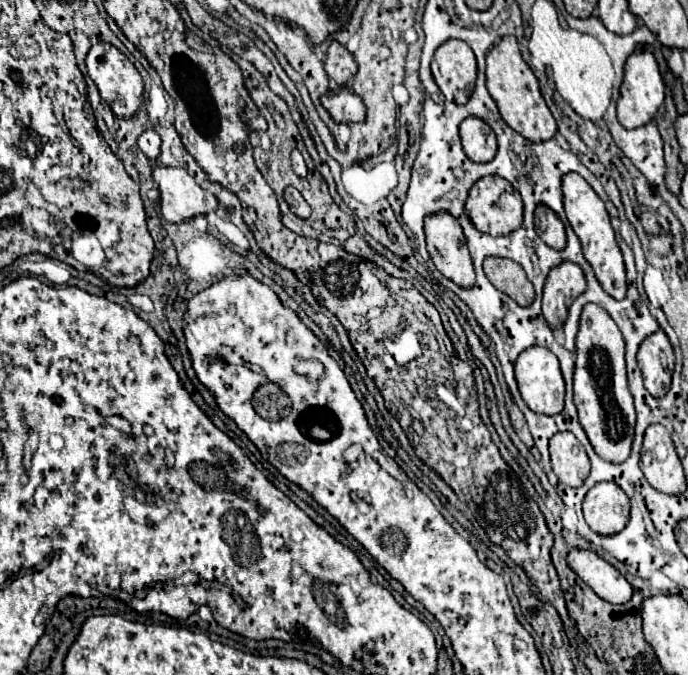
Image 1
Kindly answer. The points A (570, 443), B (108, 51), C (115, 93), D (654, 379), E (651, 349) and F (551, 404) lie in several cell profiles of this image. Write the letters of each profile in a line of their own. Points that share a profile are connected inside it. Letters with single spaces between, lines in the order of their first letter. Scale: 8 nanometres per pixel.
A
B C
D E
F

